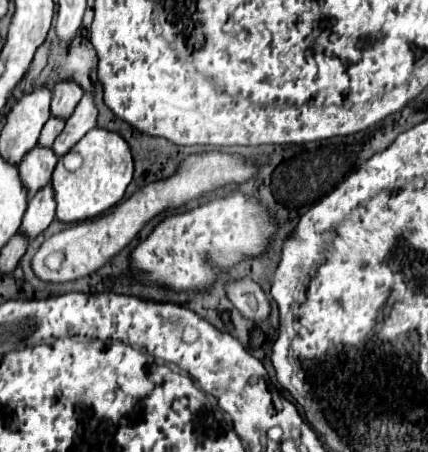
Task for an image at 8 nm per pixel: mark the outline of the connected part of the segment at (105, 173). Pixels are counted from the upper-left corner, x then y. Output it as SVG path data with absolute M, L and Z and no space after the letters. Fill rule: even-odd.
M93 127L69 155L57 161L53 171L53 199L57 203L57 219L61 223L77 223L95 219L113 209L125 195L133 179L133 157L127 141L113 131Z

